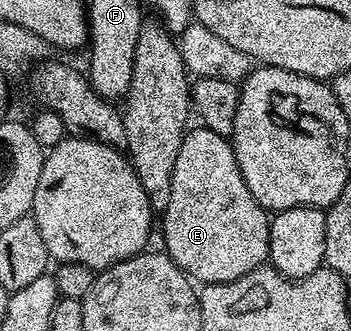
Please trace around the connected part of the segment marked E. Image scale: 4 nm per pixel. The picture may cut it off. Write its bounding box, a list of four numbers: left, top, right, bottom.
[161,126,269,285]

